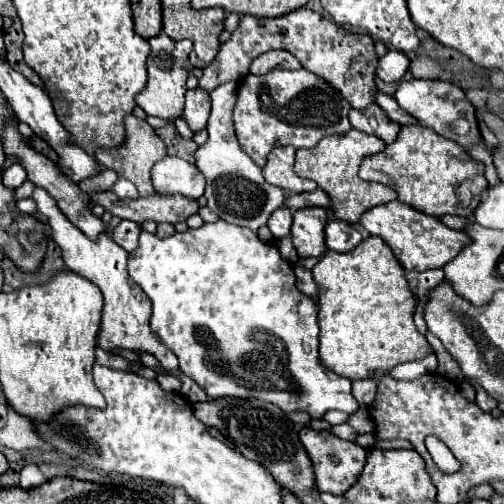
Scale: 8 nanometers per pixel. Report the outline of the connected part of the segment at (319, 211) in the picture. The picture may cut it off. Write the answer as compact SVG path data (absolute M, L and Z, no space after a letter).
M313 206L303 208L293 214L293 226L291 226L291 240L299 254L299 258L309 256L323 256L325 254L325 240L323 240L323 228L327 224L327 210Z

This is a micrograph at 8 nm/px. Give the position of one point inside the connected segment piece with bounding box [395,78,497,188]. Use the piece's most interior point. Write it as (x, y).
(440, 105)

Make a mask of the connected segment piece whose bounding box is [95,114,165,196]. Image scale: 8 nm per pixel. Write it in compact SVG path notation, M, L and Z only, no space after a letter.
M133 114L125 116L125 130L127 130L127 140L121 148L105 148L105 150L99 150L95 154L97 162L103 166L103 168L109 168L109 170L115 170L119 178L125 178L125 180L131 180L137 190L139 190L139 196L149 196L149 194L155 194L155 188L151 184L151 168L155 162L159 162L161 158L165 158L165 144L163 140L155 134L155 130L141 118L135 118Z

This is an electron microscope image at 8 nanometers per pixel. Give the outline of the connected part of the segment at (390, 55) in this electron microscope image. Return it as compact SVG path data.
M389 50L383 58L379 58L377 76L383 82L399 82L407 74L407 68L409 68L407 54L403 54L399 50Z

